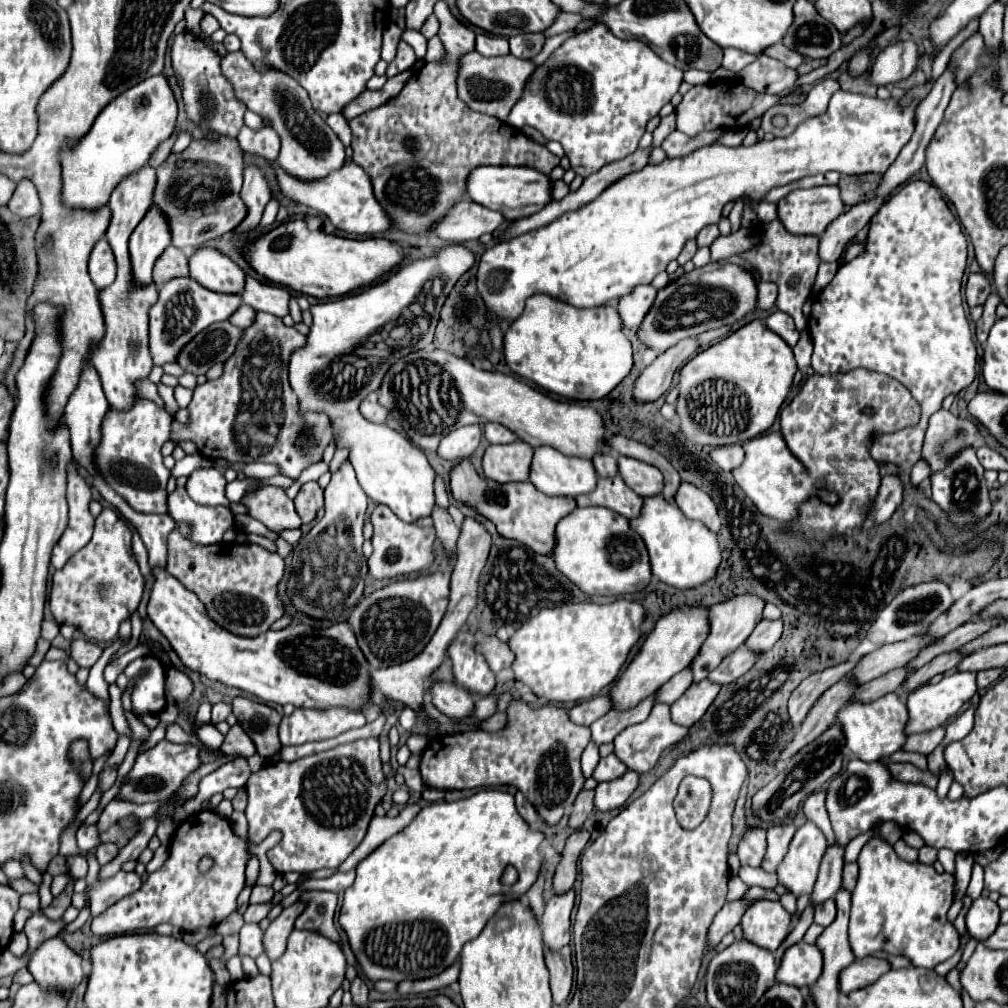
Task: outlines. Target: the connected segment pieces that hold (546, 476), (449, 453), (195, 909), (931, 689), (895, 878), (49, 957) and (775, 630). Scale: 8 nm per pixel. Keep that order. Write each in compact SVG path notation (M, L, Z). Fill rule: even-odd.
M551 447L535 449L529 481L545 495L577 497L597 487L597 473L591 461L563 457Z
M479 425L459 427L441 439L437 455L445 461L459 463L463 459L469 459L475 453L479 439L481 439L481 427Z
M201 811L197 815L187 817L175 831L171 847L169 847L169 859L163 863L163 867L149 875L147 883L133 893L131 897L123 897L123 901L117 901L93 919L91 931L95 935L123 935L123 933L145 933L151 931L159 923L169 923L179 927L181 931L193 931L197 927L215 927L219 921L223 921L231 911L235 911L237 895L246 884L245 865L247 865L247 845L243 839L239 839L232 829L229 819L220 817L213 811ZM203 855L213 857L213 869L209 873L199 873L197 863Z
M975 673L945 675L939 683L925 683L921 687L917 687L915 691L909 693L909 721L905 725L905 735L933 731L933 729L945 725L945 721L949 717L953 717L961 709L961 705L975 695L975 691L977 691Z
M879 825L873 831L873 837L865 843L857 859L859 879L851 893L849 943L853 949L883 949L893 955L905 955L915 967L933 969L959 949L959 931L947 919L953 903L955 877L951 873L937 873L919 861L907 863L899 859L893 845L879 835ZM885 925L895 927L895 937Z
M61 937L47 939L29 961L29 971L41 989L75 991L83 979L81 957Z
M777 619L777 621L759 621L759 625L753 629L753 633L749 635L749 639L745 641L745 645L755 651L757 655L763 655L767 653L781 637L783 633L783 621Z

